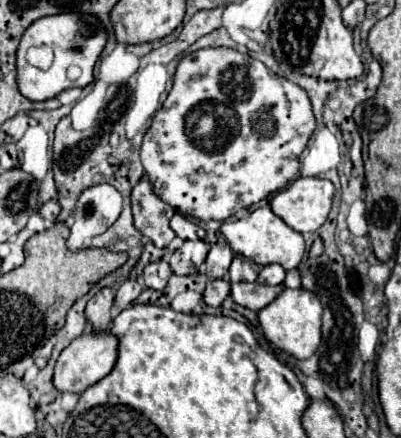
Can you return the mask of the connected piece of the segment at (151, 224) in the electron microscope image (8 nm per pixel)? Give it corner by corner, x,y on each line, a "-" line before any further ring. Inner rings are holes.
140,179
132,187
132,215
134,227
148,237
156,247
168,247
176,233
170,229
168,221
176,211
158,199
152,191
148,179

